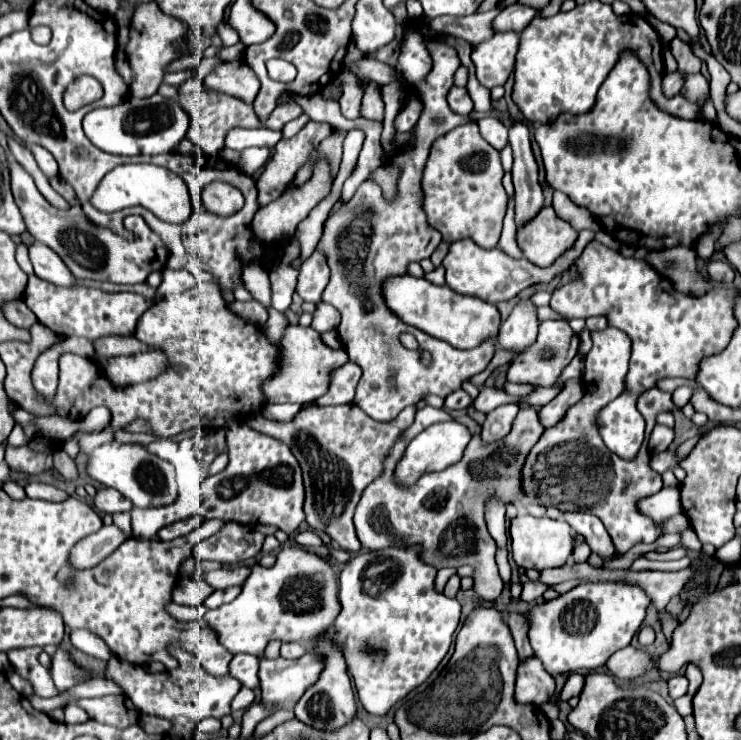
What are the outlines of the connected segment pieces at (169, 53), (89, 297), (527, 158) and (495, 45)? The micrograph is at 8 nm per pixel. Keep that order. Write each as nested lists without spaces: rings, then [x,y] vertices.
[[[157,2],[139,4],[139,8],[135,10],[133,20],[131,20],[131,40],[124,48],[127,60],[131,64],[131,70],[133,70],[131,92],[135,92],[137,98],[147,98],[157,92],[157,88],[161,86],[161,80],[163,80],[165,64],[179,58],[171,44],[177,38],[183,38],[185,34],[187,34],[187,26],[183,22],[175,20],[173,16],[161,12]]]
[[[35,274],[29,276],[29,284],[25,290],[25,304],[41,324],[49,326],[57,334],[85,336],[91,342],[109,334],[131,336],[135,332],[137,320],[151,306],[143,296],[137,294],[129,294],[129,292],[109,294],[97,288],[79,288],[79,286],[65,288],[65,286],[55,286],[51,282],[45,282]]]
[[[513,118],[513,126],[509,128],[509,144],[513,150],[515,222],[523,224],[543,206],[543,194],[537,180],[537,164],[531,152],[527,124]]]
[[[497,32],[493,38],[475,44],[471,60],[477,78],[485,88],[503,86],[515,68],[515,54],[519,48],[519,34]]]

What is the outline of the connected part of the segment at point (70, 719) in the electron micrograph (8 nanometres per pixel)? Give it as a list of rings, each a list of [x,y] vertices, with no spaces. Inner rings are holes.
[[[67,706],[65,708],[65,722],[67,724],[81,724],[87,720],[89,720],[89,716],[87,716],[87,712],[83,712],[83,708],[79,708],[79,706]]]

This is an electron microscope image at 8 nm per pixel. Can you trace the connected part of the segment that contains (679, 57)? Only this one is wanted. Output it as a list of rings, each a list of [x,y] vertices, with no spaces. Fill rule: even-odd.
[[[675,38],[675,40],[671,40],[669,48],[671,48],[671,54],[675,56],[675,60],[679,64],[679,70],[685,70],[685,72],[699,72],[701,70],[701,60],[697,56],[693,56],[687,42]]]

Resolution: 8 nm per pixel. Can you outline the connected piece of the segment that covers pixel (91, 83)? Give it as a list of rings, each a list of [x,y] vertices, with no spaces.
[[[79,76],[65,90],[63,102],[67,110],[79,110],[81,107],[99,100],[103,96],[103,88],[99,81],[91,76]]]

